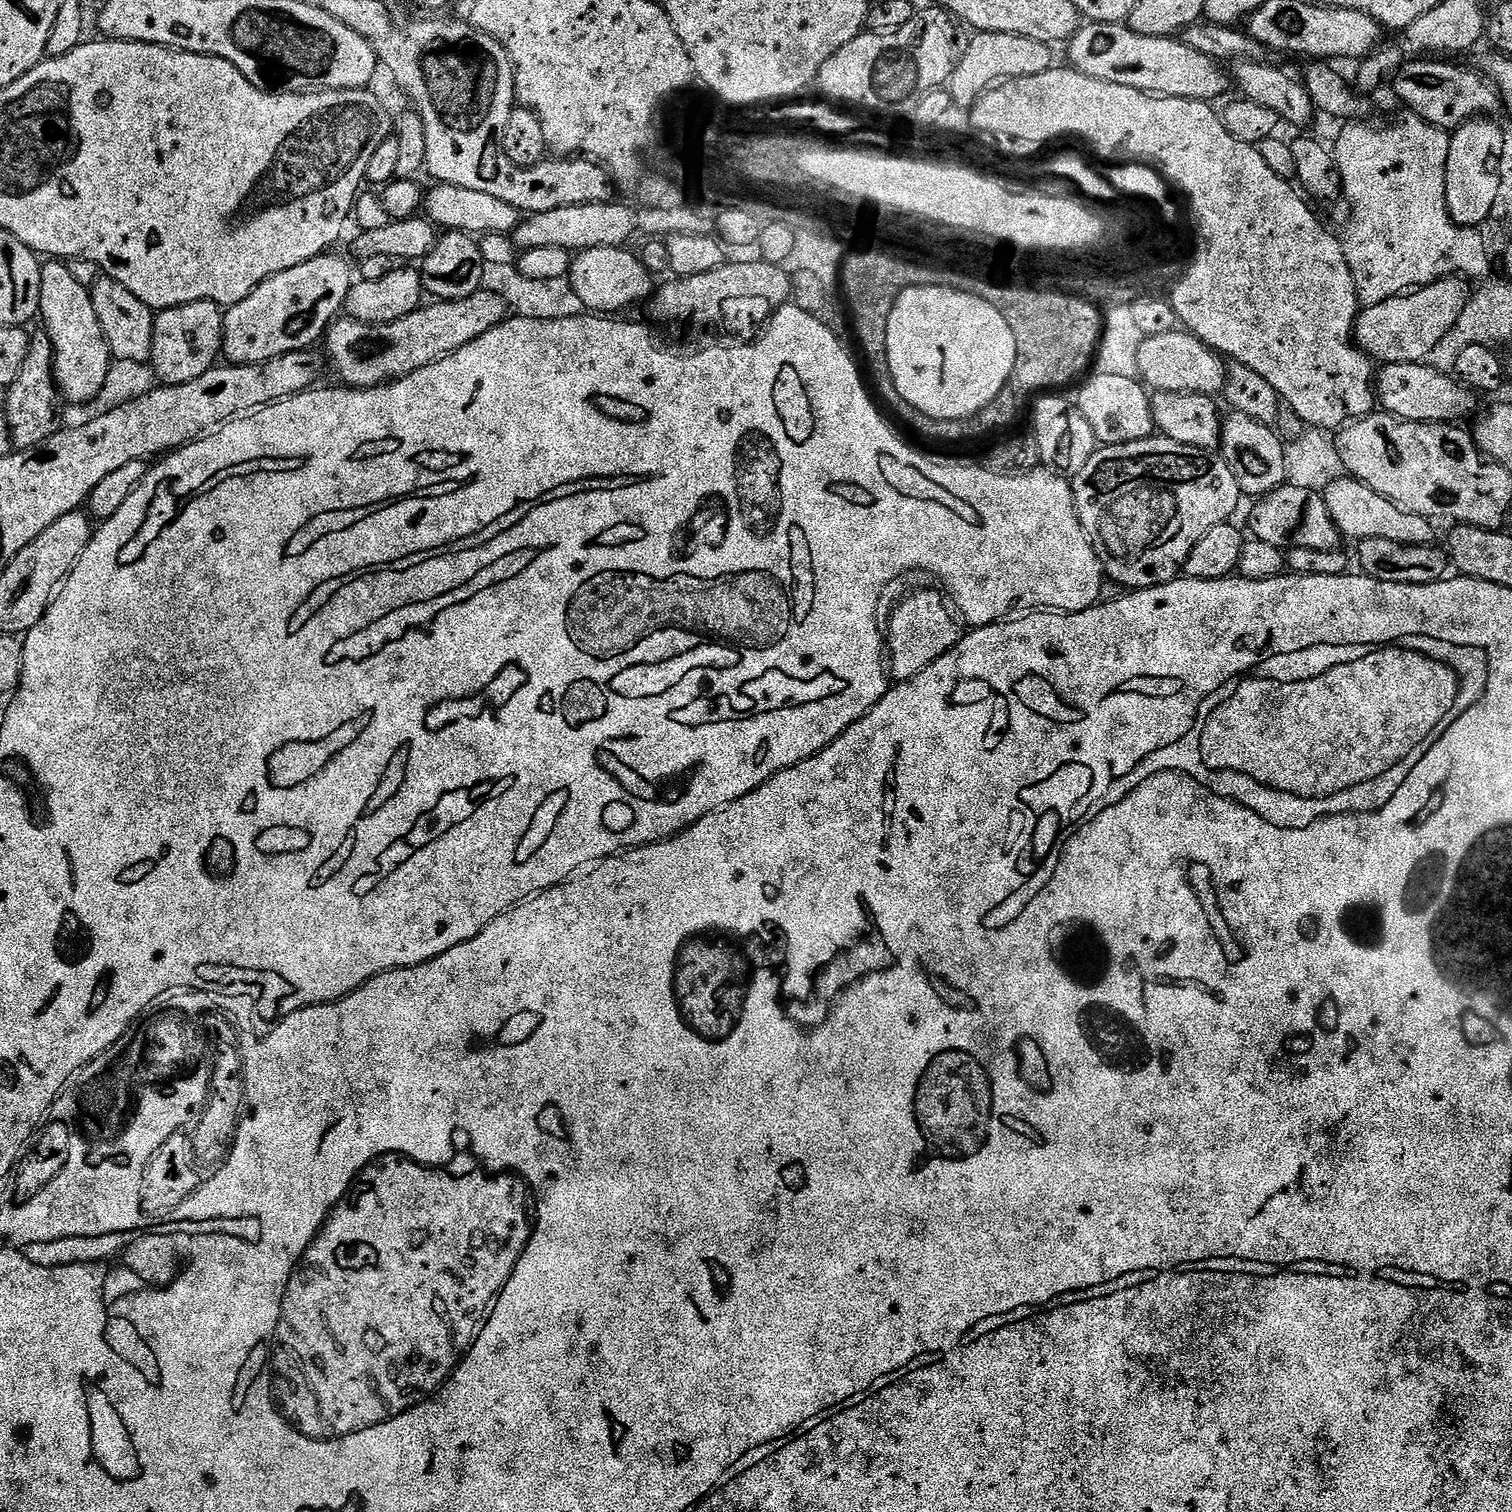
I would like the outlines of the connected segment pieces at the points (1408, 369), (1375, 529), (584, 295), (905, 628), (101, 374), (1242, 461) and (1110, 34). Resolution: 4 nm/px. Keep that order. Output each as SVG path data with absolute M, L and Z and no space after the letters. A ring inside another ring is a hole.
M1428 362L1383 365L1374 376L1379 407L1403 420L1423 424L1447 424L1460 422L1463 416L1475 417L1481 397L1449 373L1448 377L1446 373L1439 372L1430 365Z
M1347 474L1330 482L1327 488L1323 490L1322 495L1326 502L1326 510L1330 510L1330 518L1334 518L1334 526L1338 526L1341 537L1348 539L1349 536L1352 542L1359 542L1366 538L1390 538L1390 542L1422 546L1423 544L1433 543L1437 539L1435 537L1436 532L1432 529L1433 521L1429 517L1410 514L1406 510L1394 506L1394 502L1390 502L1390 498L1382 498L1382 494L1370 490L1370 486L1366 486L1361 480L1353 480Z
M591 248L585 252L578 252L572 256L572 267L568 269L567 280L571 288L584 303L585 309L596 314L620 314L623 308L636 304L639 300L647 301L654 292L654 277L642 266L639 255L635 251L628 252L622 248Z
M912 592L896 609L892 612L892 617L888 620L888 664L892 667L893 681L899 682L909 680L918 675L930 662L942 658L954 647L962 635L962 629L958 621L952 617L952 612L948 609L948 604L936 592Z
M48 260L41 265L39 287L39 317L44 320L44 331L51 340L55 352L55 378L61 395L71 405L86 404L94 401L105 385L107 374L112 367L112 355L105 335L102 334L101 323L94 311L91 291L75 281L67 263L60 260Z
M1233 411L1225 415L1220 429L1220 448L1224 461L1234 470L1241 493L1248 498L1259 498L1280 487L1288 480L1286 444L1276 437L1276 428L1262 421Z
M1088 22L1081 26L1067 41L1067 63L1076 71L1095 80L1118 86L1130 86L1153 96L1173 96L1187 100L1216 102L1230 88L1230 76L1224 73L1223 63L1190 50L1183 39L1171 36L1143 36L1127 23L1097 24Z

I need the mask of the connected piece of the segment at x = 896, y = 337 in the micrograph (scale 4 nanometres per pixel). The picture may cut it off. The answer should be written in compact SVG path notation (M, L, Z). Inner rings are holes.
M938 284L907 288L894 302L886 326L886 354L898 394L902 394L914 410L922 410L922 414L935 420L967 421L983 408L995 404L1007 389L1016 361L1014 334L991 299Z

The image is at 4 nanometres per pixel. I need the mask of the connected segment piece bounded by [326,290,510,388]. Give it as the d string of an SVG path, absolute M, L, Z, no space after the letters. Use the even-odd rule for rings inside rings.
M481 290L470 294L470 298L432 302L429 308L421 306L415 312L406 314L406 318L398 318L389 324L367 324L351 318L340 318L326 333L328 364L336 371L336 376L340 379L337 381L341 385L350 388L377 388L380 384L410 376L413 372L420 371L444 356L451 356L462 346L474 342L474 338L486 334L486 330L494 330L499 324L503 324L509 316L507 301L496 293Z

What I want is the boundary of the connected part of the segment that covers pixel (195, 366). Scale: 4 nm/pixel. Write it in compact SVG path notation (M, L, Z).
M209 300L161 309L153 319L149 365L155 379L164 386L178 386L202 378L217 367L224 345L224 312Z

